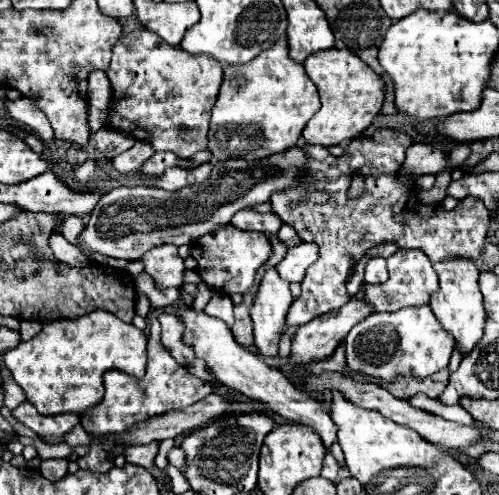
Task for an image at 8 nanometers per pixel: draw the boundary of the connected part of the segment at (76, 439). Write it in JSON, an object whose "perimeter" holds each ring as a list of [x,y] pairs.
{"perimeter":[[[76,425],[68,435],[64,435],[64,441],[66,441],[72,449],[78,447],[78,445],[92,445],[92,439],[90,439],[90,435],[84,431],[82,425]]]}

